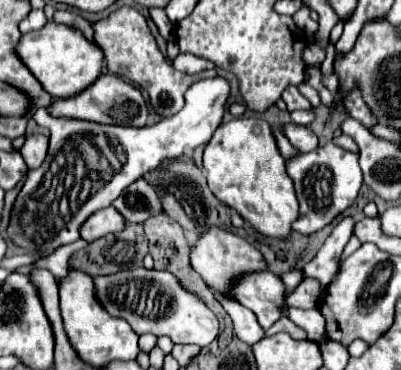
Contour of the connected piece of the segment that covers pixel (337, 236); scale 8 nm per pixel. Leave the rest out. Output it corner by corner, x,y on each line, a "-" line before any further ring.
352,216
342,218
334,226
330,236
326,238
322,248
318,250
316,258
304,266
304,276
312,276
326,286
338,268
338,258
340,258
346,242
352,236
352,228
354,228
354,218

